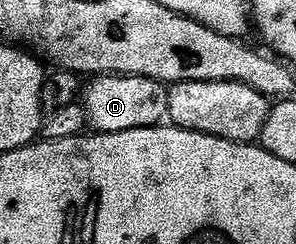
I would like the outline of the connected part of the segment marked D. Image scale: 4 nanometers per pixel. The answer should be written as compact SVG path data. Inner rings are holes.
M99 74L81 92L81 103L87 111L87 123L95 132L120 132L134 128L153 128L168 119L168 85L148 76Z

